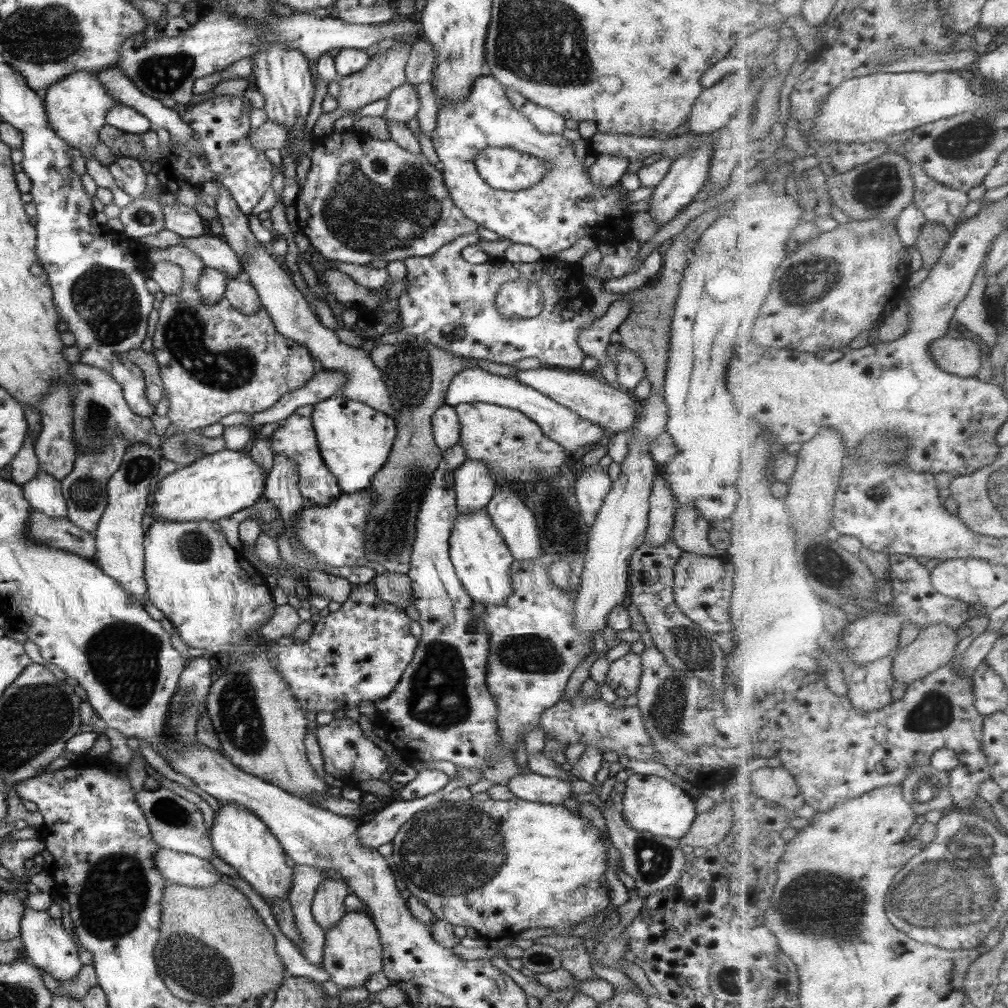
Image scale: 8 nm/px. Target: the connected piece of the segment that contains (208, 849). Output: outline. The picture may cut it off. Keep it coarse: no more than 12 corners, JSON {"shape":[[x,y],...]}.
{"shape":[[161,786],[135,799],[159,847],[217,856],[195,803]]}

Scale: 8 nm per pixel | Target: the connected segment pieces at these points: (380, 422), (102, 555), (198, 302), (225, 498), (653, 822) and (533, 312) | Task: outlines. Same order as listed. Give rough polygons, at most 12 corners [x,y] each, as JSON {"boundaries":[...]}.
{"boundaries":[[[334,395],[313,405],[318,448],[342,492],[370,488],[396,421]],[[132,443],[108,479],[95,565],[142,606],[148,487],[161,453]],[[157,305],[152,354],[183,431],[262,412],[315,375],[265,308]],[[228,448],[158,483],[152,516],[217,521],[263,496],[265,470]],[[651,774],[625,782],[621,813],[633,830],[684,839],[696,803]],[[536,282],[499,286],[496,308],[505,317],[534,318],[545,300]]]}

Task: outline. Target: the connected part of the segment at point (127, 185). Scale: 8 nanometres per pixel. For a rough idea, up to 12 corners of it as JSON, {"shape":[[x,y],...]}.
{"shape":[[117,157],[108,167],[116,186],[138,199],[149,172],[139,159]]}

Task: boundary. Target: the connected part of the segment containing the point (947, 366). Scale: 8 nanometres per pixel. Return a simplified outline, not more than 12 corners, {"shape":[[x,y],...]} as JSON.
{"shape":[[942,337],[931,346],[936,363],[961,377],[982,368],[980,343]]}

